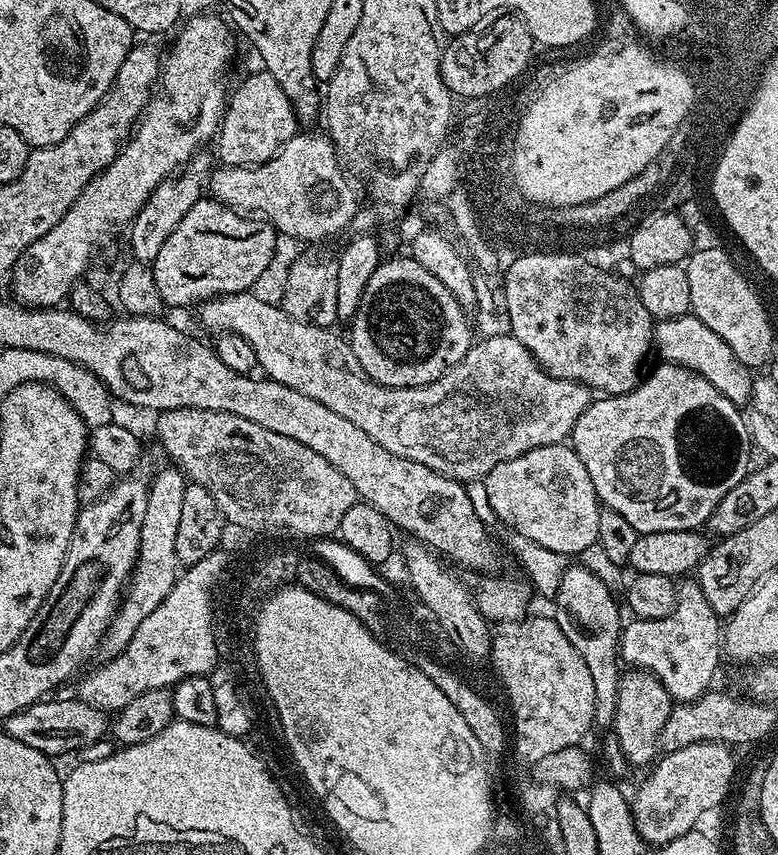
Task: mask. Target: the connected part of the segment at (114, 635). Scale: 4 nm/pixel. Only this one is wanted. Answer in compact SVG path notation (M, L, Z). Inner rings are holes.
M176 466L164 468L156 477L151 477L146 498L146 514L142 517L142 538L138 544L138 558L132 568L132 577L127 582L120 607L117 608L106 634L102 638L98 652L101 657L111 658L122 654L134 638L134 630L142 626L145 618L150 618L158 606L170 594L176 585L178 561L176 559L176 542L178 525L182 514L182 498L186 495L189 481Z

